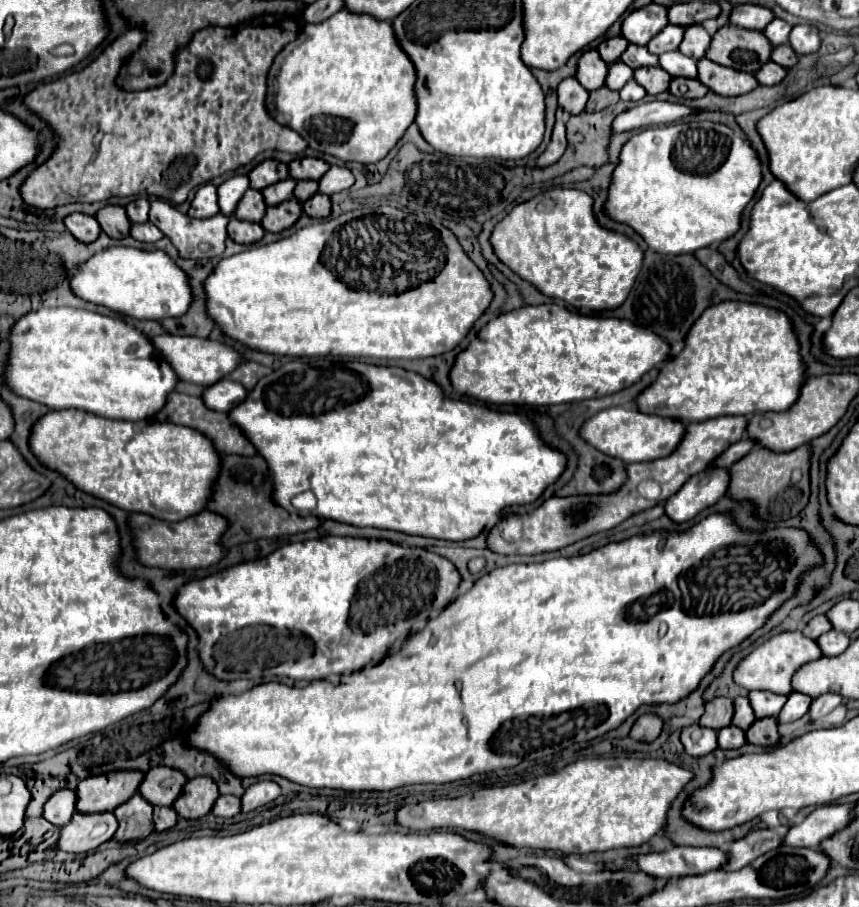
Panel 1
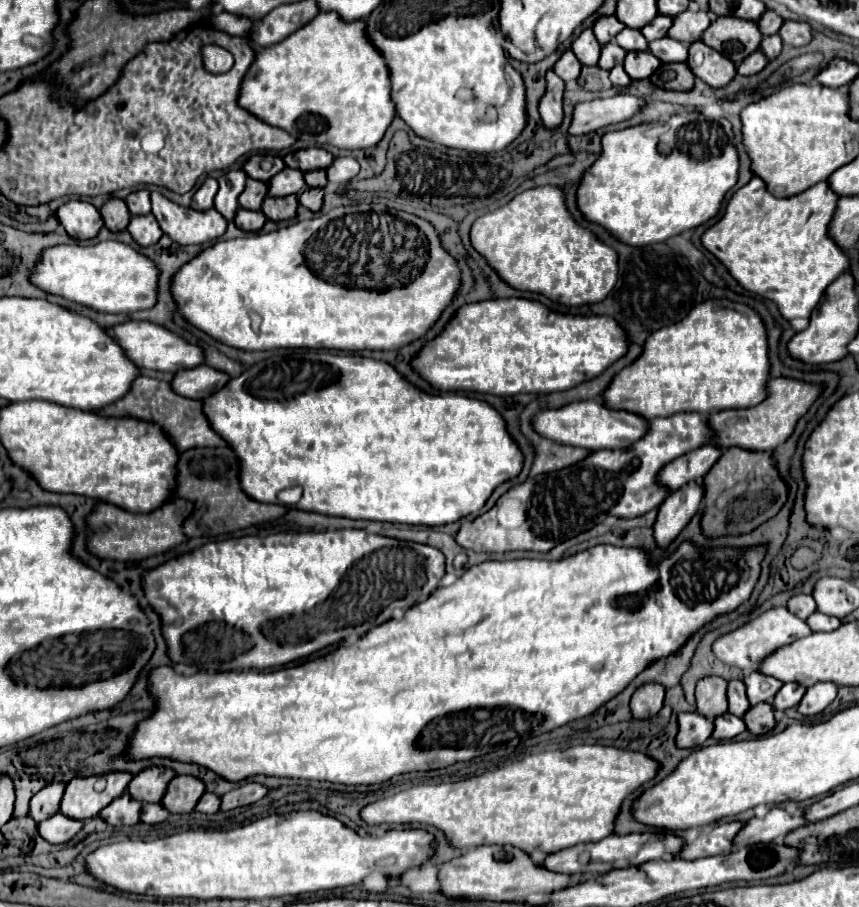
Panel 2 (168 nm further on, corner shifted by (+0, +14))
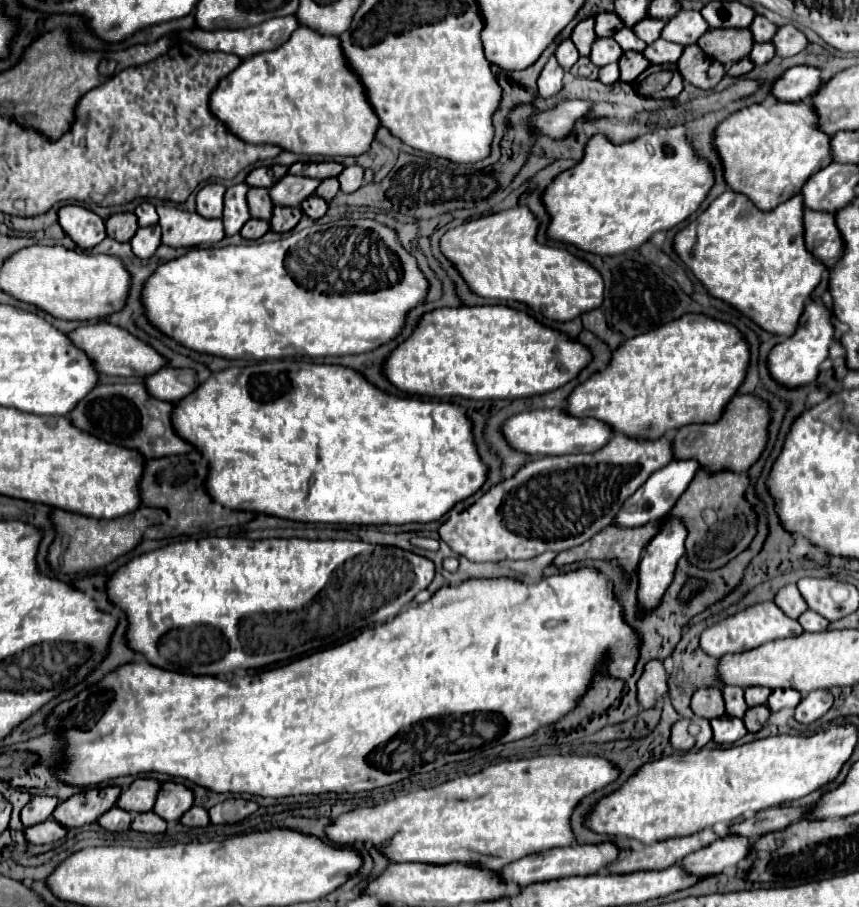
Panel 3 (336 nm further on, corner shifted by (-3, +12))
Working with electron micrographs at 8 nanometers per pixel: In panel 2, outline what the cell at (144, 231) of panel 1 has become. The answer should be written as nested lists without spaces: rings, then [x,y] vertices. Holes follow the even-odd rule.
[[[144,214],[144,216],[134,216],[128,224],[128,232],[132,234],[132,238],[142,244],[142,246],[150,246],[154,242],[160,240],[162,230],[158,226],[158,220],[152,214]]]

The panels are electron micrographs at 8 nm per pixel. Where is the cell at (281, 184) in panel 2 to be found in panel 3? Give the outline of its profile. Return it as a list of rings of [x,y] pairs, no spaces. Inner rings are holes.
[[[285,174],[271,190],[271,200],[277,206],[301,206],[305,198],[315,194],[317,186],[321,182],[315,178],[301,178],[301,176],[291,176]]]

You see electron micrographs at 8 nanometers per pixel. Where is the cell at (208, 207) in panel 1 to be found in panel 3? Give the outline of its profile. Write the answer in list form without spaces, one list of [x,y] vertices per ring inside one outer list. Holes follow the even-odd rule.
[[[205,184],[197,192],[197,212],[203,218],[221,218],[221,214],[223,214],[223,194],[225,194],[225,186]]]

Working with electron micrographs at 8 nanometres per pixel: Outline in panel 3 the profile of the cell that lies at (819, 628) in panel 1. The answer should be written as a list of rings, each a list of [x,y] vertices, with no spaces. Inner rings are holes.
[[[787,584],[783,586],[773,600],[789,618],[799,618],[805,610],[807,610],[807,602],[803,600],[801,592],[797,590],[795,584]]]

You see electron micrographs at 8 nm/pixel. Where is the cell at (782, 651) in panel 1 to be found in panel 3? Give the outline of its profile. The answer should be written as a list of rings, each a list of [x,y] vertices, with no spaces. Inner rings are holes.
[[[759,602],[759,604],[753,604],[745,610],[733,614],[733,616],[727,616],[727,618],[719,620],[717,624],[705,628],[701,632],[699,644],[709,656],[719,658],[719,656],[729,654],[729,652],[745,652],[745,650],[757,648],[765,642],[771,642],[771,640],[777,640],[777,638],[787,638],[787,636],[799,636],[799,634],[803,634],[803,628],[799,626],[799,622],[785,616],[775,606],[775,602]]]

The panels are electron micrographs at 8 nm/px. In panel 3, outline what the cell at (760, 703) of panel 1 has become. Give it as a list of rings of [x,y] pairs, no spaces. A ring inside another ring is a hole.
[[[749,686],[745,688],[745,702],[747,706],[759,706],[759,704],[767,704],[771,690],[765,686]]]

